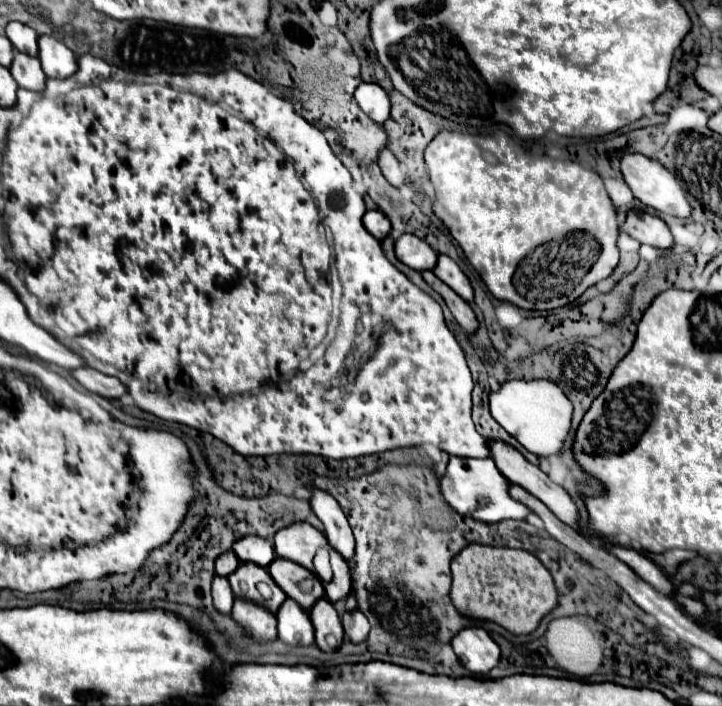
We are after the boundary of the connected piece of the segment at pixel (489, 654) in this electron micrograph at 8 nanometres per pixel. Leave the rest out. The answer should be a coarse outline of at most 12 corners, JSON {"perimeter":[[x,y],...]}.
{"perimeter":[[482,627],[462,629],[452,639],[460,663],[486,675],[500,647]]}

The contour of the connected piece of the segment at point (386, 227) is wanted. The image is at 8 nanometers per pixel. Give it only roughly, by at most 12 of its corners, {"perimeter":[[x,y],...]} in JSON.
{"perimeter":[[366,211],[364,227],[376,239],[390,235],[390,221],[382,211]]}

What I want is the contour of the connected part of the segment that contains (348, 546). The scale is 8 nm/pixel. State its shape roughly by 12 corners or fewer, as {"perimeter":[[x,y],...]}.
{"perimeter":[[312,489],[328,543],[354,565],[354,537],[338,501]]}

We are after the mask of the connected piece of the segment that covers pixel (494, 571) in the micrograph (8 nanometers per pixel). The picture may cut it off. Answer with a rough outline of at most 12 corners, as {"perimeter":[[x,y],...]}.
{"perimeter":[[468,545],[452,559],[464,617],[512,635],[558,607],[524,549]]}

